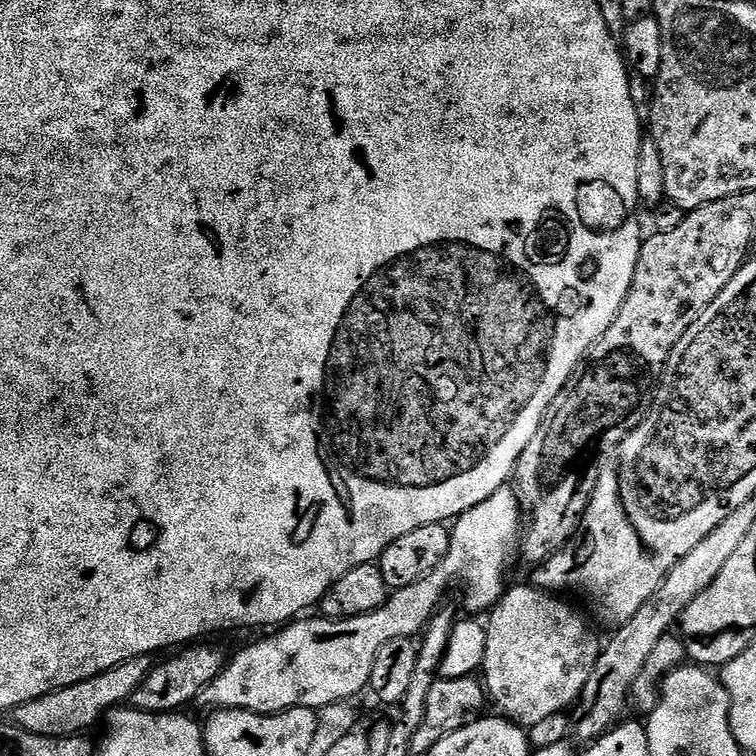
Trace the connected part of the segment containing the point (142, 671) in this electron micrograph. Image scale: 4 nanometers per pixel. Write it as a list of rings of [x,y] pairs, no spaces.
[[[135,656],[102,674],[94,674],[94,678],[74,682],[74,686],[59,688],[50,694],[42,694],[42,698],[34,698],[12,709],[11,723],[39,736],[80,736],[99,720],[101,723],[112,709],[127,705],[144,685],[144,679],[152,673],[153,667],[152,656]]]

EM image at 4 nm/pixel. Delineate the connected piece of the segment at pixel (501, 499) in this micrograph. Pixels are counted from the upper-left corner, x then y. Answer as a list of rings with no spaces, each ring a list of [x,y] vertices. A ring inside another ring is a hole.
[[[511,487],[499,488],[486,502],[466,510],[461,516],[457,516],[451,525],[450,550],[446,558],[433,572],[426,574],[414,586],[395,589],[389,595],[387,602],[378,610],[361,616],[351,616],[348,620],[329,620],[323,614],[316,614],[313,620],[297,618],[281,627],[273,636],[265,640],[256,640],[248,644],[236,657],[229,659],[224,668],[200,691],[199,703],[212,704],[213,709],[233,708],[234,710],[246,710],[257,712],[267,716],[275,716],[278,712],[285,712],[291,708],[311,708],[319,710],[331,704],[343,704],[351,701],[351,696],[356,696],[360,691],[367,689],[372,683],[372,671],[374,670],[374,658],[378,658],[378,650],[386,646],[394,638],[416,638],[428,627],[428,621],[436,615],[441,607],[440,599],[444,591],[461,576],[464,579],[464,604],[469,608],[469,613],[487,613],[495,608],[497,602],[506,591],[504,575],[508,572],[508,563],[516,556],[516,547],[522,544],[522,528],[520,532],[520,516],[522,517],[522,505],[519,495]]]

